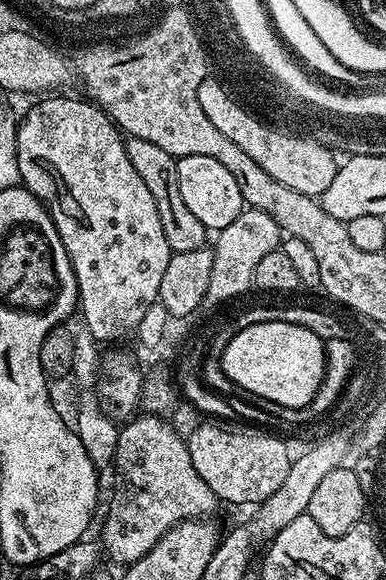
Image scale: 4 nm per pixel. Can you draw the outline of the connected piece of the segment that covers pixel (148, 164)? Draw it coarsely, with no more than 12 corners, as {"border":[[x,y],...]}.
{"border":[[148,139],[125,143],[147,183],[170,254],[206,244],[179,195],[177,158]]}

